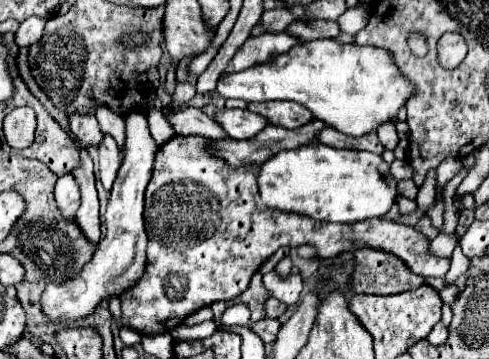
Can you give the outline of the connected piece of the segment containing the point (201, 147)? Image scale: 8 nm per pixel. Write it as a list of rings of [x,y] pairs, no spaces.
[[[174,135],[164,143],[154,161],[154,177],[146,187],[146,233],[148,233],[148,263],[144,275],[134,287],[122,293],[122,327],[130,327],[142,335],[170,333],[192,311],[212,305],[216,301],[228,301],[246,291],[252,275],[276,249],[288,245],[298,247],[302,243],[314,245],[318,257],[336,257],[342,251],[354,251],[356,247],[378,247],[404,259],[404,263],[422,277],[444,277],[450,269],[450,257],[438,257],[430,251],[430,239],[410,225],[394,223],[388,219],[368,219],[360,223],[318,223],[306,219],[306,215],[276,211],[262,203],[258,193],[260,165],[250,163],[242,167],[230,167],[224,159],[216,157],[210,149],[210,139],[200,135]]]

